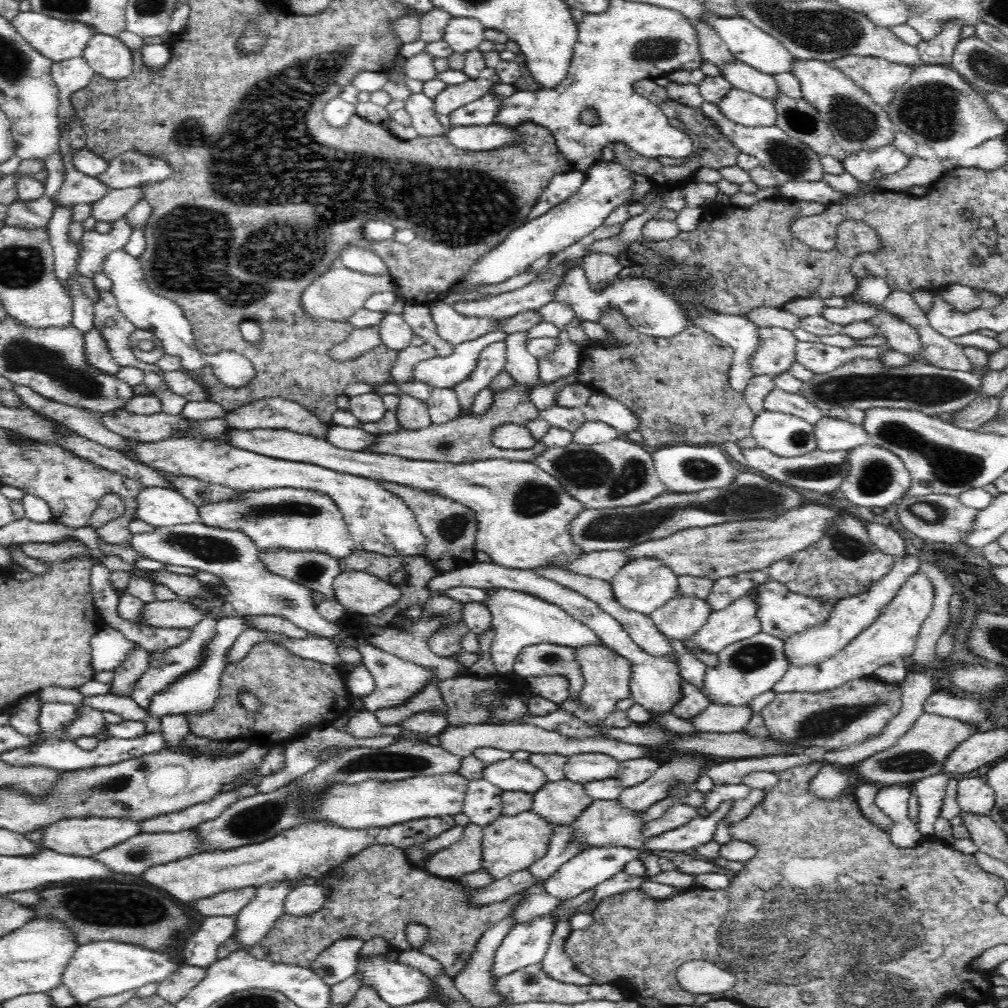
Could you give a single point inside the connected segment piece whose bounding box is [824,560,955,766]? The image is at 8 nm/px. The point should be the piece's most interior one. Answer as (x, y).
(918, 685)

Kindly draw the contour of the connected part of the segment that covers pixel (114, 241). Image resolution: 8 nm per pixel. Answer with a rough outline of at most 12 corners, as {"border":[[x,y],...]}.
{"border":[[126,217],[105,234],[87,230],[80,240],[79,272],[94,276],[132,234]]}

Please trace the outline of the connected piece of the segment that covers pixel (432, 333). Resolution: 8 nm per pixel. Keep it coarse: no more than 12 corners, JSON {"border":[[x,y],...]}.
{"border":[[404,302],[403,317],[414,334],[437,350],[453,353],[442,340],[428,304]]}

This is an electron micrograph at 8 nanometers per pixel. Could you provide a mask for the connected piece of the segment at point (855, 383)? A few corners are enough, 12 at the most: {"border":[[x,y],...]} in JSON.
{"border":[[855,358],[802,382],[826,414],[838,406],[953,414],[982,377],[915,360]]}

